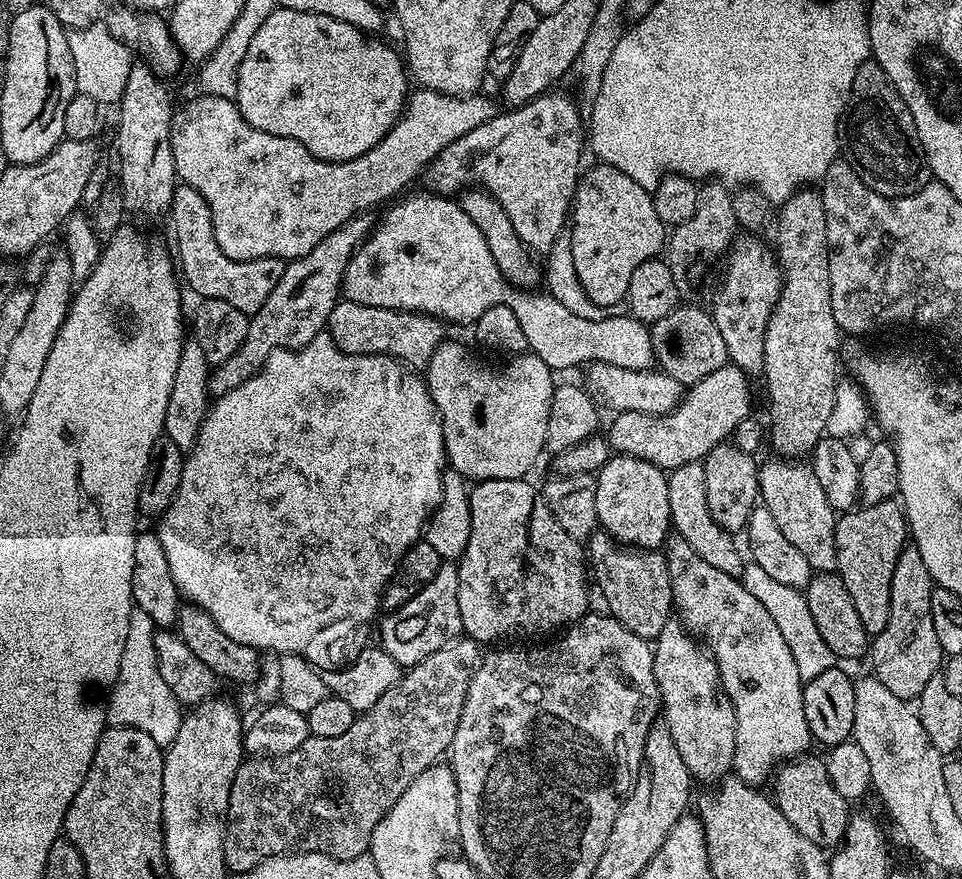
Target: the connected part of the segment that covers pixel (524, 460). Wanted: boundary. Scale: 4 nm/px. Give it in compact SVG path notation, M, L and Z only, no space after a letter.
M451 338L445 339L436 347L434 354L426 361L428 367L428 376L426 375L426 383L428 392L432 396L432 400L438 406L440 417L442 418L442 430L444 431L444 454L447 463L450 465L451 471L461 472L469 481L479 482L482 480L519 480L527 477L528 471L536 464L536 459L540 456L540 451L545 451L546 445L546 426L550 422L550 406L552 399L556 393L557 381L552 380L554 376L553 369L546 366L546 362L542 362L542 358L531 354L516 354L511 357L509 364L504 364L501 368L491 368L488 364L483 364L470 349L464 344L459 344Z

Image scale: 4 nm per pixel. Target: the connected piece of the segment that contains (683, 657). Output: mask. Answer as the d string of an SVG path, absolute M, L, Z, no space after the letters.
M670 618L662 634L656 637L652 657L654 658L654 678L660 687L662 720L668 725L670 734L674 738L674 746L678 746L678 754L682 754L682 762L686 762L693 781L700 783L701 780L702 783L708 784L704 786L719 784L733 771L736 715L734 706L721 689L716 661L676 618Z

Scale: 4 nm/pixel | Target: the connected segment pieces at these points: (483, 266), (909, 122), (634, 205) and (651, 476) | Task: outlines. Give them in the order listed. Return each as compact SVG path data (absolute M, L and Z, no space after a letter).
M412 196L409 200L401 199L401 204L393 203L388 213L384 216L384 221L375 225L374 231L368 239L357 248L355 254L350 258L350 262L344 271L344 286L342 289L343 299L350 302L360 303L362 306L384 307L392 309L403 309L405 312L420 313L424 316L430 316L434 320L452 324L471 325L486 310L489 310L492 304L501 303L502 295L506 290L509 291L510 285L503 279L498 270L498 262L494 262L494 254L490 254L490 246L486 246L486 238L482 238L482 230L470 222L466 210L460 208L455 199L447 200L444 196Z
M873 59L858 66L858 74L854 74L852 89L842 117L842 156L848 165L874 190L883 196L908 196L922 190L933 179L932 170L928 167L928 159L924 153L922 142L918 138L918 130L914 126L914 118L906 106L906 102L894 90L890 78Z
M603 162L593 165L589 172L587 169L576 181L576 193L570 209L574 269L577 270L577 278L588 298L598 307L610 307L627 297L630 274L634 274L634 270L638 270L642 262L661 255L666 244L666 226L658 218L658 210L654 210L652 192L649 189L638 186L634 178L622 174L622 170L614 166Z
M613 455L607 460L596 478L596 519L599 527L617 544L641 550L656 550L670 536L670 502L668 478L665 469L642 458Z

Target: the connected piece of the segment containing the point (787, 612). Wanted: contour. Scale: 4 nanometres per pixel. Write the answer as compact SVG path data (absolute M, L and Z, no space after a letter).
M748 562L745 563L744 576L742 582L762 606L766 606L770 618L774 618L778 631L782 638L786 638L786 646L790 646L790 654L794 654L794 663L798 666L798 674L801 681L807 682L818 678L827 668L833 667L837 663L838 657L822 642L822 634L818 634L818 626L814 626L814 618L810 614L810 606L806 606L806 598L803 591L792 586L785 586L782 582L777 582L775 578L770 578L762 566Z

